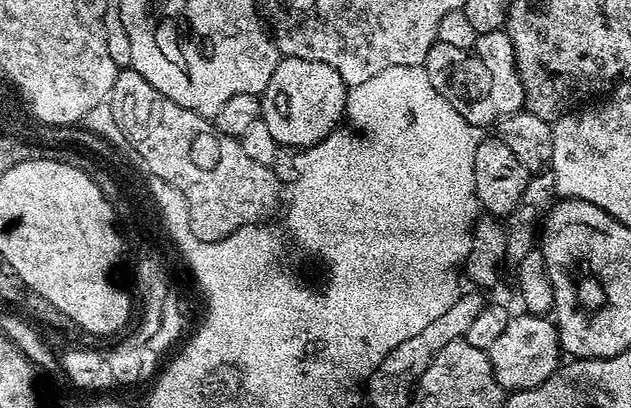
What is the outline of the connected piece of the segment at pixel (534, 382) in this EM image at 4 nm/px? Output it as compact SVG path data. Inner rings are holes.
M513 315L506 322L502 334L486 350L494 378L500 387L512 392L523 392L525 388L536 388L555 376L561 367L562 349L556 325L548 316Z

